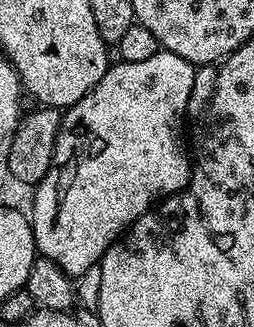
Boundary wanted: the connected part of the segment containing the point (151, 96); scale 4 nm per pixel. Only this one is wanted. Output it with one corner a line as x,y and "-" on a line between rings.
158,50
151,54
151,58
146,58
143,62
122,61
119,65
111,65
99,78
99,82
90,90
86,96
79,98
70,108
64,109
59,126
59,134
55,138
55,154
51,158
51,166
47,174
43,174
41,181
32,189
33,192
33,212
31,211
31,223
35,234
35,246
42,257
49,259
70,278
78,278
84,272
92,273
98,267
103,258
103,254
109,247
120,240
123,233
141,217
142,214
154,207
162,198
172,196
175,192
184,192
189,185
189,174
191,171
191,156
181,145
183,140
183,128
177,123
182,123
183,117
189,111
189,99
191,98
191,86
195,86
195,74
197,68
187,58
179,58
179,54
171,54
164,50

